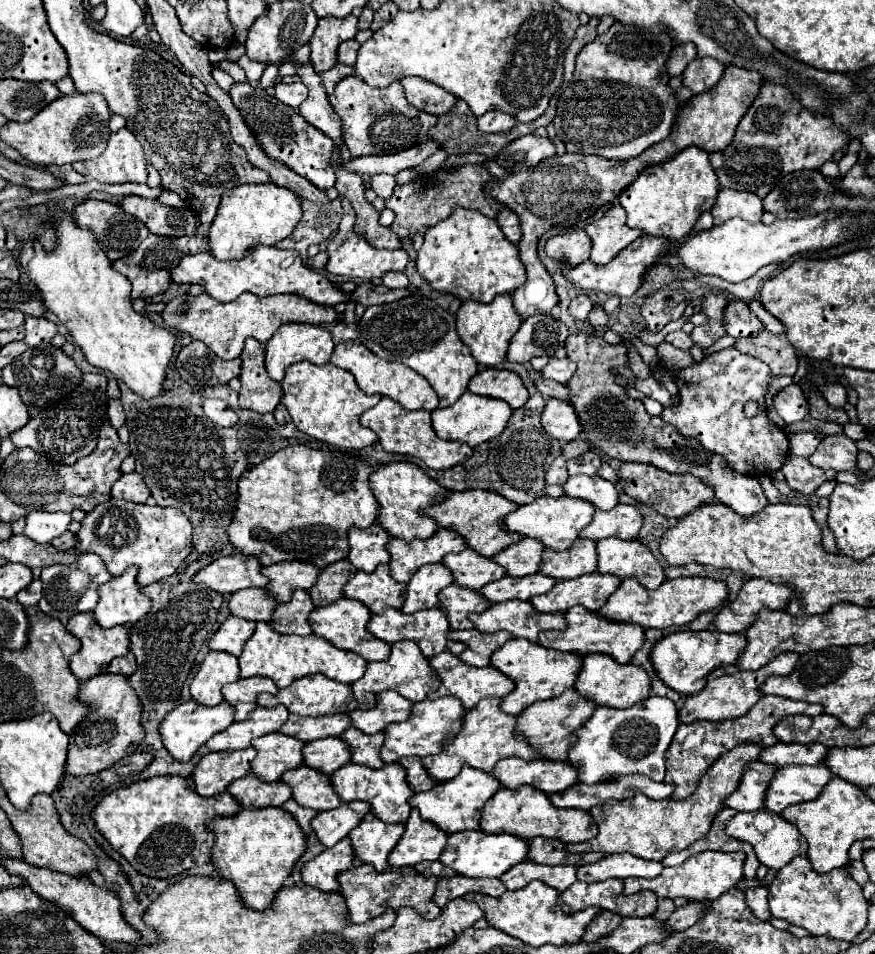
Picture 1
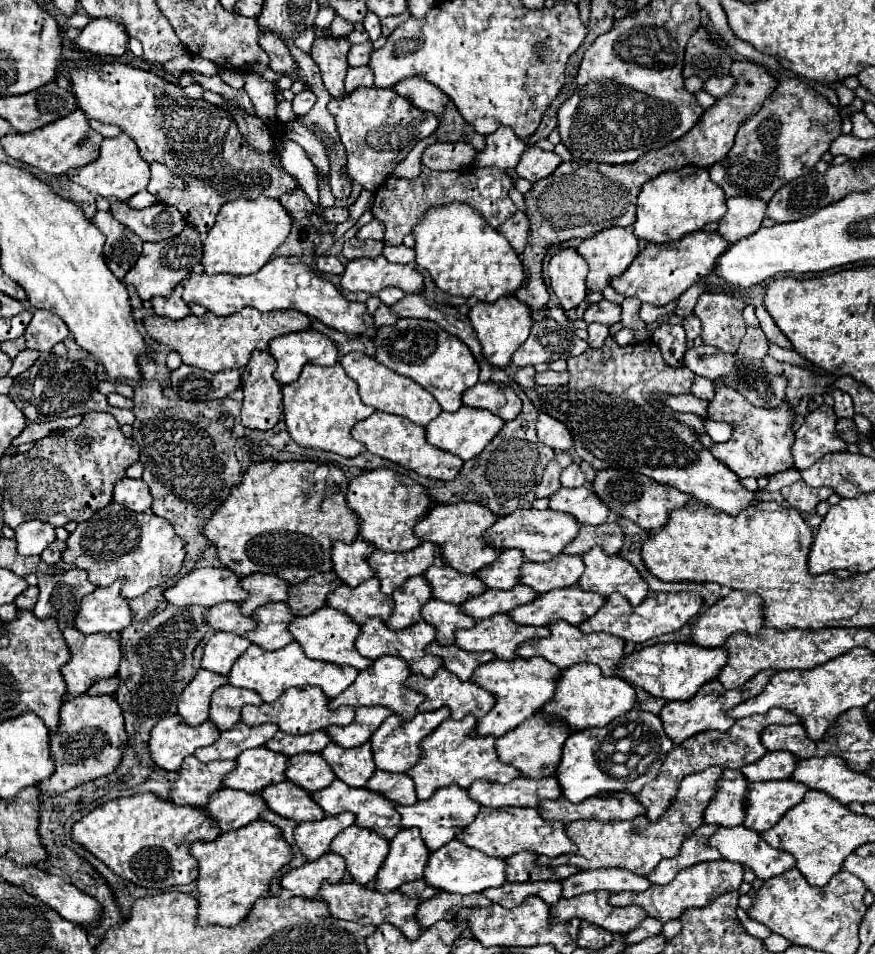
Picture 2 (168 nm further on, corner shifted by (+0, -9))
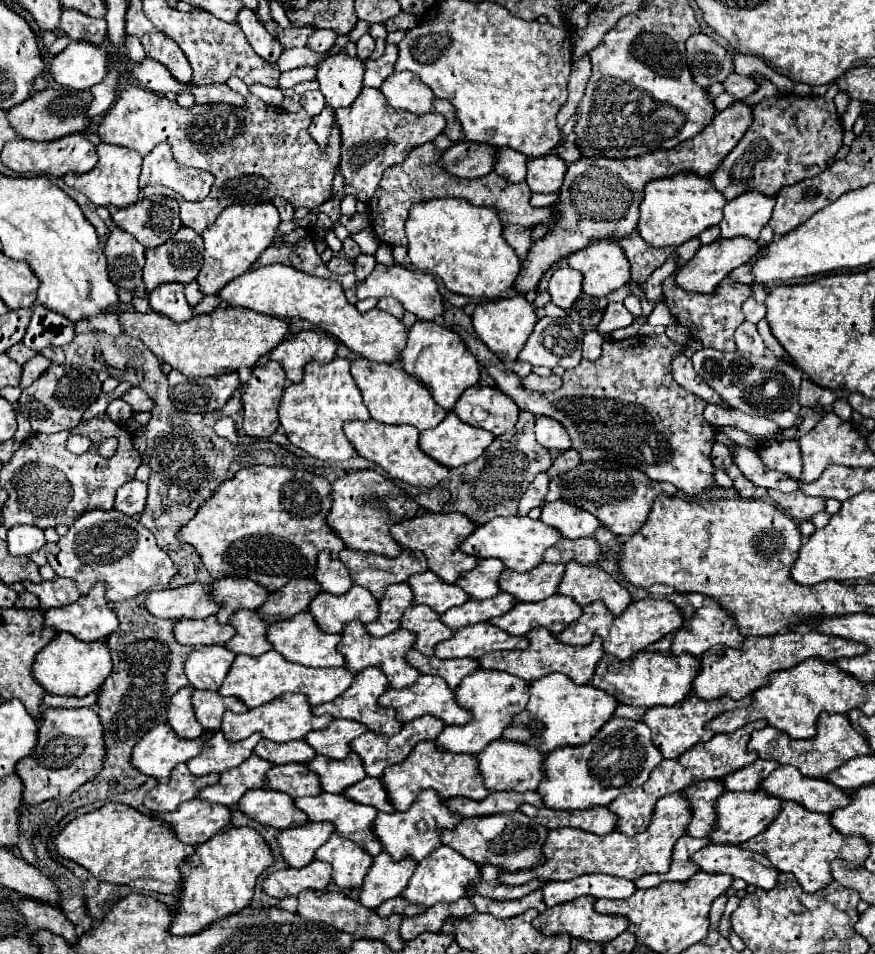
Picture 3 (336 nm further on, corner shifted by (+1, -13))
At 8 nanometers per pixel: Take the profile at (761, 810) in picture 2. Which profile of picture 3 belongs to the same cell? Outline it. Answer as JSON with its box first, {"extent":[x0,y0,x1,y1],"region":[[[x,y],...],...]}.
{"extent":[710,791,782,843],"region":[[[744,791],[744,793],[724,793],[718,799],[718,829],[710,835],[714,843],[744,843],[750,837],[768,829],[768,825],[778,817],[782,809],[782,799],[766,791]]]}

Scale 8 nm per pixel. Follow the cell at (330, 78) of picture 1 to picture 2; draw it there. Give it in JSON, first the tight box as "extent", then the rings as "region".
{"extent":[345,67,373,95],"region":[[[349,67],[347,71],[347,79],[345,79],[345,93],[349,95],[351,91],[355,91],[357,87],[371,87],[373,85],[373,73],[371,67]]]}

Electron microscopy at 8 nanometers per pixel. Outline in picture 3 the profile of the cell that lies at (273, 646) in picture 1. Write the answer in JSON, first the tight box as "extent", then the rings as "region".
{"extent":[218,651,354,707],"region":[[[268,651],[260,657],[238,655],[218,693],[226,695],[226,697],[234,695],[234,697],[242,699],[248,707],[260,707],[264,703],[274,701],[276,697],[280,697],[284,693],[304,693],[308,697],[310,705],[322,705],[322,703],[334,701],[334,697],[344,693],[352,685],[352,681],[354,681],[354,673],[344,667],[340,667],[340,669],[302,667],[298,663],[284,659],[276,651]]]}

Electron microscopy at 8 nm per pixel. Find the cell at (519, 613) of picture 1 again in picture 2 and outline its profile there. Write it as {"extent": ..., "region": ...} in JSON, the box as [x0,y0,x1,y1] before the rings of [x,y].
{"extent":[455,615,549,659],"region":[[[493,615],[489,619],[481,619],[475,623],[471,629],[459,629],[455,633],[455,645],[463,651],[491,651],[495,653],[497,659],[515,659],[515,649],[527,639],[541,639],[547,637],[549,629],[547,627],[523,627],[511,621],[509,615]]]}

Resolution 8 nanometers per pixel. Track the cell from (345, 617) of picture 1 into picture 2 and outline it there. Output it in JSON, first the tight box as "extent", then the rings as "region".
{"extent":[289,607,373,669],"region":[[[321,607],[319,611],[307,615],[307,617],[295,617],[289,623],[289,633],[293,633],[295,643],[301,645],[303,653],[309,659],[317,659],[317,661],[327,661],[327,663],[339,663],[339,665],[351,665],[355,669],[367,669],[373,661],[367,657],[361,657],[355,649],[355,637],[359,635],[359,625],[343,615],[337,609],[331,607]]]}

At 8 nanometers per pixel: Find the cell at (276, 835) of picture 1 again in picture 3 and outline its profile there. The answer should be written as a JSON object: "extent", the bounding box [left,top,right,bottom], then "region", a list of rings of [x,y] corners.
{"extent":[170,827,276,935],"region":[[[232,827],[228,831],[214,835],[210,841],[198,845],[196,853],[190,855],[184,861],[184,865],[180,867],[182,869],[182,895],[180,895],[180,905],[176,909],[176,917],[170,925],[172,933],[174,935],[194,935],[194,933],[206,929],[210,923],[230,917],[230,915],[242,911],[244,907],[248,907],[252,903],[258,877],[274,863],[276,863],[276,857],[272,853],[272,849],[264,841],[264,837],[256,829],[250,829],[250,827]]]}

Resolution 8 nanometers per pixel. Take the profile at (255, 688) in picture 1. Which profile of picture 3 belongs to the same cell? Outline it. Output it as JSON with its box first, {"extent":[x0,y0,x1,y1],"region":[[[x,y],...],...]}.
{"extent":[192,689,248,733],"region":[[[196,689],[192,703],[194,703],[198,723],[210,733],[216,733],[218,729],[222,729],[222,715],[226,711],[236,711],[236,713],[248,711],[248,705],[244,705],[240,699],[224,697],[218,691],[210,693],[210,691],[198,691]]]}

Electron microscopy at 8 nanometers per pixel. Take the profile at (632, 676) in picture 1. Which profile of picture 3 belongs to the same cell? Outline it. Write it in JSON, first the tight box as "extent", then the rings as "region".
{"extent":[502,673,618,753],"region":[[[550,673],[530,683],[530,701],[526,709],[514,717],[502,739],[532,745],[542,753],[550,753],[564,745],[584,745],[602,729],[606,721],[610,721],[616,707],[618,701],[614,695],[592,685],[576,685],[564,673]]]}

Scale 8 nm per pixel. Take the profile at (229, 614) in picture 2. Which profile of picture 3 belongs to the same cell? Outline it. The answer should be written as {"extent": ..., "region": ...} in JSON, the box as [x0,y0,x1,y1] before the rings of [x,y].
{"extent":[174,615,236,645],"region":[[[216,615],[206,619],[182,619],[174,625],[174,637],[184,645],[224,645],[236,635],[232,625],[218,623]]]}

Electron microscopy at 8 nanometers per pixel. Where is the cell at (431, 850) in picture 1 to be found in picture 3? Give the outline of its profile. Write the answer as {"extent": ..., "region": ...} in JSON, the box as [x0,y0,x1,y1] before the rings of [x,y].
{"extent":[358,851,418,909],"region":[[[382,851],[374,857],[374,865],[370,867],[370,873],[366,873],[364,877],[358,901],[368,909],[376,909],[380,903],[398,897],[406,889],[410,877],[414,875],[416,865],[418,861],[412,857],[394,861],[390,853]]]}

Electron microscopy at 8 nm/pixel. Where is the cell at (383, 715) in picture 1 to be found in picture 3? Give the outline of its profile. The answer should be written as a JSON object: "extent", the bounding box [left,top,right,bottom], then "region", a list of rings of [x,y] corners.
{"extent":[306,719,368,759],"region":[[[334,719],[326,729],[310,731],[306,741],[314,747],[316,753],[326,755],[330,759],[342,759],[350,753],[350,743],[366,731],[368,727],[358,721]]]}

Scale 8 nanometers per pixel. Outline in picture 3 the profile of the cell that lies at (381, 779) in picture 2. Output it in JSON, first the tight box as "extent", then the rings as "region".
{"extent":[344,777,396,813],"region":[[[366,777],[366,779],[358,781],[350,789],[346,789],[344,795],[358,801],[358,803],[372,805],[372,807],[376,807],[378,811],[384,811],[384,813],[394,813],[396,811],[390,797],[388,797],[388,791],[386,791],[384,783],[380,779],[374,779],[374,777]]]}

